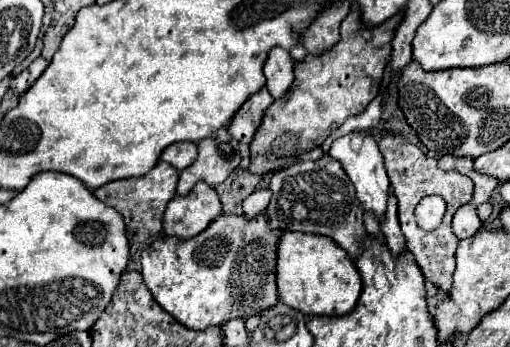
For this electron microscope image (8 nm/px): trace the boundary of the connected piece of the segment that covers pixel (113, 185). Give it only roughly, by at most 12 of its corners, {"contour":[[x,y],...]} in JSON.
{"contour":[[158,162],[94,196],[124,218],[130,242],[162,232],[178,170]]}

